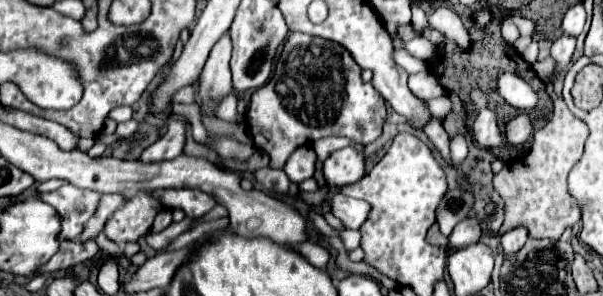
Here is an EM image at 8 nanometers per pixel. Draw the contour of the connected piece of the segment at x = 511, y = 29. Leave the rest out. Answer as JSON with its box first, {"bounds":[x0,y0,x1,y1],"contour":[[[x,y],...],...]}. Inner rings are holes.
{"bounds":[501,19,517,43],"contour":[[[509,19],[503,21],[503,25],[501,25],[501,33],[503,33],[503,39],[505,39],[507,43],[515,43],[515,41],[517,41],[517,25],[511,23]]]}

